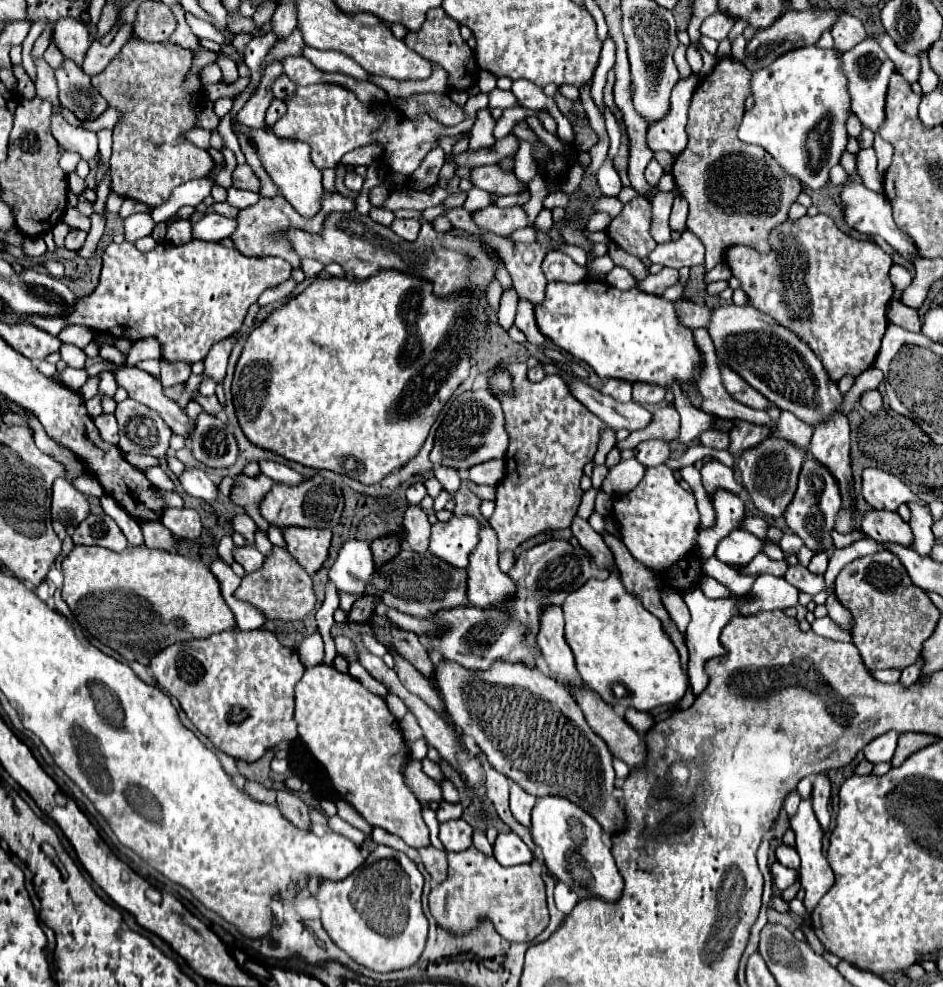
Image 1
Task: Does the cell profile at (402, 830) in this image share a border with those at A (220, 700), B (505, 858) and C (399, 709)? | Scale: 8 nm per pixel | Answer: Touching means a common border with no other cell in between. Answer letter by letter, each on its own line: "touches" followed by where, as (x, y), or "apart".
A: touches (294, 702)
B: apart
C: touches (389, 710)

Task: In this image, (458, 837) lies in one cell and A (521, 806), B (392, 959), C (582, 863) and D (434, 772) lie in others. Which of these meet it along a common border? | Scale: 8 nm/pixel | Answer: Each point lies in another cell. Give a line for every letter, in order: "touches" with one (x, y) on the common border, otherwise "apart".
A: apart
B: apart
C: apart
D: apart

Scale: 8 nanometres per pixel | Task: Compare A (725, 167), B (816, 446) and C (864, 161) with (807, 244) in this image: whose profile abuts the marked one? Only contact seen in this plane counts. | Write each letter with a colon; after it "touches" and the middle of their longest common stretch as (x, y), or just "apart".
A: touches (754, 247)
B: touches (799, 337)
C: apart

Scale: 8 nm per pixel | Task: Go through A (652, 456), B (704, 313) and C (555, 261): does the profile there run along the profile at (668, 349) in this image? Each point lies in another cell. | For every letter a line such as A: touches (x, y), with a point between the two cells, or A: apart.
A: apart
B: touches (680, 319)
C: touches (568, 282)

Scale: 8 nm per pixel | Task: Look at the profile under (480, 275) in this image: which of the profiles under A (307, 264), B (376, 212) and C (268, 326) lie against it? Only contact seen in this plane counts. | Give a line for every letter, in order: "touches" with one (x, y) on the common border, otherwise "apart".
A: touches (314, 259)
B: touches (377, 222)
C: touches (414, 275)

